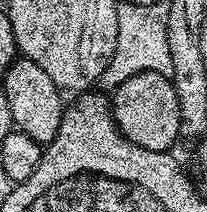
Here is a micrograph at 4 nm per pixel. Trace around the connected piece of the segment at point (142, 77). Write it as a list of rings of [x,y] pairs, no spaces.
[[[145,71],[125,79],[110,94],[109,112],[122,137],[137,147],[165,153],[172,148],[170,145],[175,139],[180,138],[181,111],[174,83],[168,75]]]

